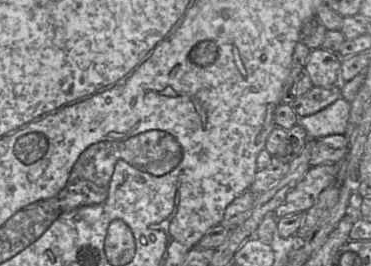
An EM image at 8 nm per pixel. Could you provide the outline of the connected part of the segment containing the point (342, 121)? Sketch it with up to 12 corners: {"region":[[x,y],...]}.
{"region":[[339,98],[297,125],[308,139],[344,134],[350,102]]}

